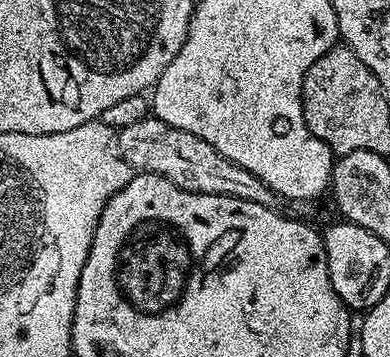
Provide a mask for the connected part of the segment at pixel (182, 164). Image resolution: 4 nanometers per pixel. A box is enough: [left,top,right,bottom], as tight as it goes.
[116,114,279,208]

